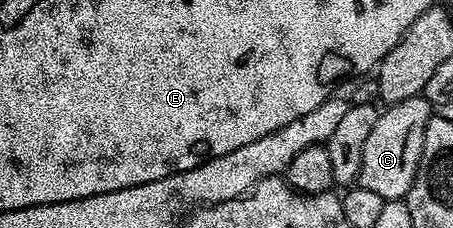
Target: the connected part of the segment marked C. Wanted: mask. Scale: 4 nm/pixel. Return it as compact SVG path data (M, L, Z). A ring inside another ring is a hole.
M424 94L407 97L407 101L388 104L378 114L375 126L363 145L363 165L360 186L379 193L386 199L404 199L409 194L419 169L419 157L423 153L423 137L427 133L427 121L435 110L434 104L426 101Z

